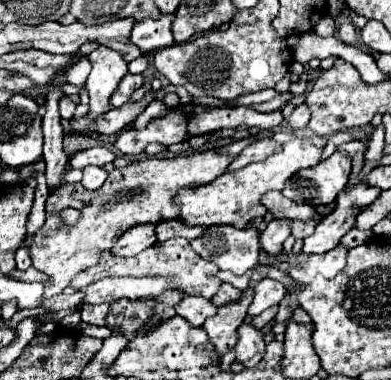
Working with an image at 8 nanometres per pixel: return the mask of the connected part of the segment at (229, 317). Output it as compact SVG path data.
M253 273L251 285L243 291L243 299L219 307L219 311L203 323L203 329L205 329L209 343L213 345L213 351L217 357L223 357L225 353L229 353L235 347L237 329L243 323L243 319L247 317L247 307L251 305L251 299L253 299L253 285L263 277L265 277L263 273Z

